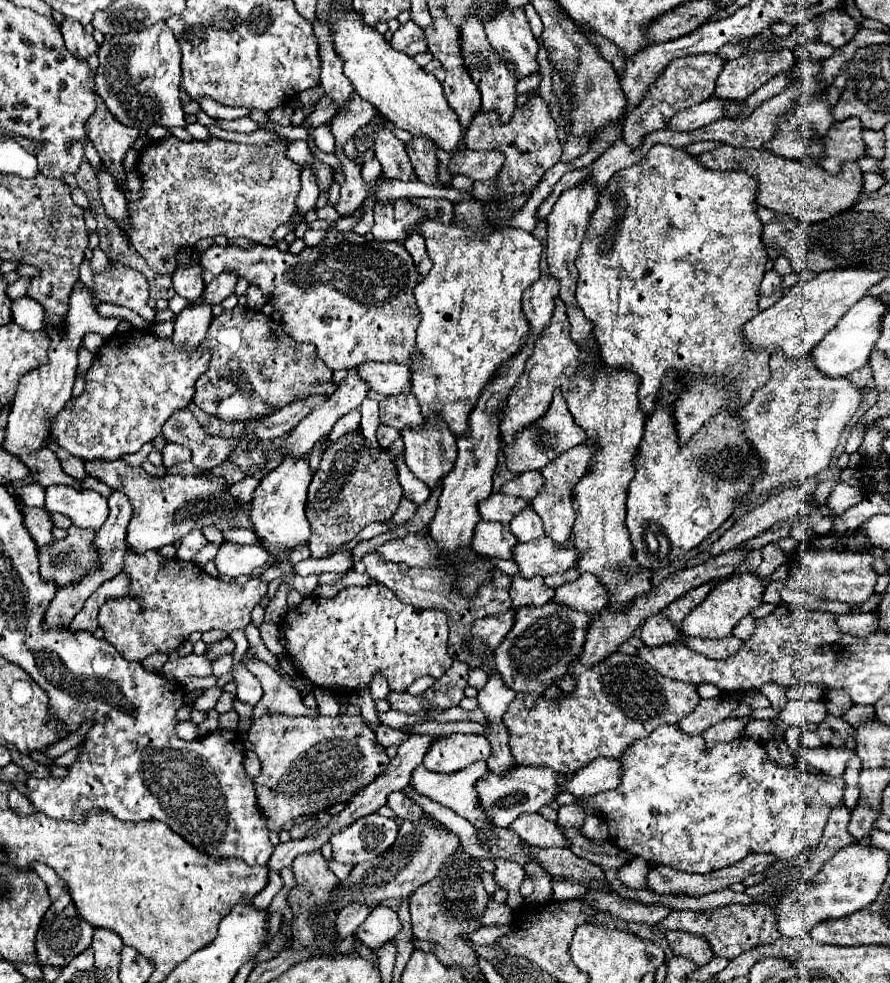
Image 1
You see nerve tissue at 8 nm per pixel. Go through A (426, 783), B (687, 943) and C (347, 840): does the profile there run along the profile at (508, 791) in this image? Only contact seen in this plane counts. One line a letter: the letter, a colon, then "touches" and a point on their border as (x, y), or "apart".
A: touches (479, 800)
B: apart
C: apart

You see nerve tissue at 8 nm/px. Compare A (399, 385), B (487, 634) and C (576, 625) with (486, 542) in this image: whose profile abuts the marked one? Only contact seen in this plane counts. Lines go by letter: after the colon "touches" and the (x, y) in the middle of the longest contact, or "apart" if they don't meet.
A: apart
B: apart
C: apart

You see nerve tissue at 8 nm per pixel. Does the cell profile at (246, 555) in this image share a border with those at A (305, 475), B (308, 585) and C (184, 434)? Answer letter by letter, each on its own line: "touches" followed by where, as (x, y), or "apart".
A: touches (266, 552)
B: apart
C: apart

